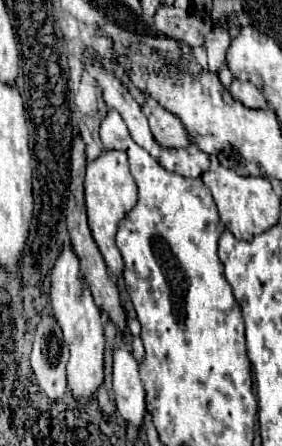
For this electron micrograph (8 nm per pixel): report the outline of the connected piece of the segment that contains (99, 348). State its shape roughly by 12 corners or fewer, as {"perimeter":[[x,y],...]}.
{"perimeter":[[63,245],[51,307],[69,343],[67,381],[87,403],[103,383],[103,321]]}

